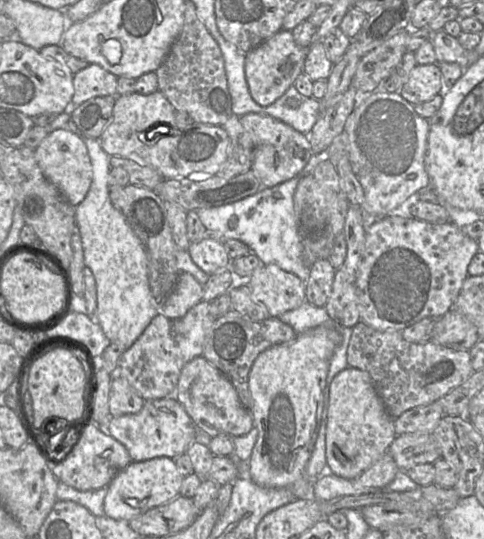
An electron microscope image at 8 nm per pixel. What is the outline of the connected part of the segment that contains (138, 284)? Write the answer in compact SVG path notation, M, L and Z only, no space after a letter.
M72 119L64 123L62 129L73 132L84 141L93 170L89 191L84 200L75 207L84 263L92 271L96 281L97 308L93 318L111 343L128 349L159 313L159 305L149 287L147 253L124 215L111 202L110 156L102 149L98 139L84 135Z

